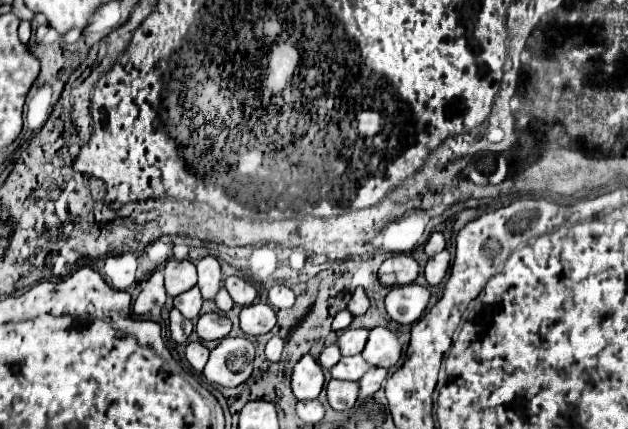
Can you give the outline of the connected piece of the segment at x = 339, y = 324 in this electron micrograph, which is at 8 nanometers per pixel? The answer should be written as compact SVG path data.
M345 309L345 311L339 311L339 313L335 315L335 319L333 319L331 329L333 329L333 331L343 331L343 329L349 327L351 319L353 319L353 315L351 315L347 309Z

